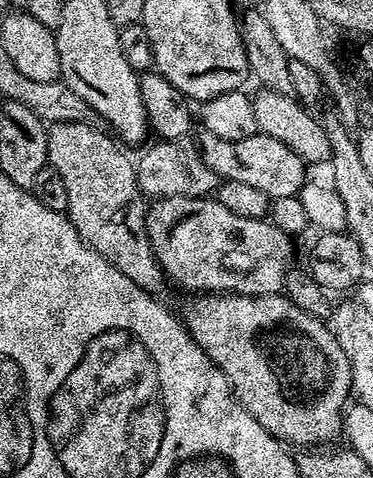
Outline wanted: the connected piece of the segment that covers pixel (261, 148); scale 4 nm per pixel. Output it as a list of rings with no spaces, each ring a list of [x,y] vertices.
[[[200,131],[198,135],[199,153],[203,156],[205,166],[209,166],[209,170],[213,170],[216,177],[257,186],[257,190],[261,190],[272,200],[298,196],[304,181],[308,179],[308,165],[293,150],[289,150],[285,142],[277,142],[277,138],[256,134],[240,140],[222,140],[217,138],[217,134],[204,131]]]

